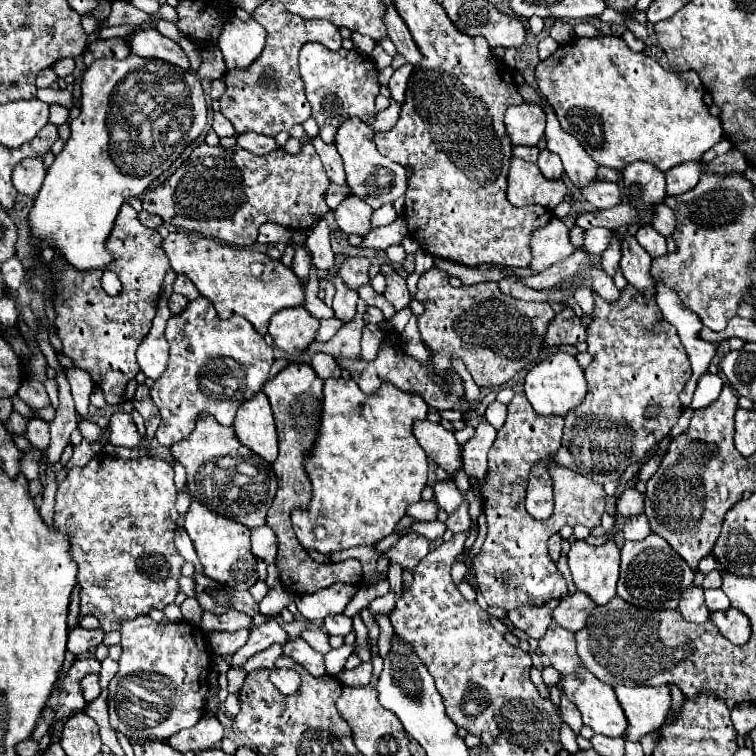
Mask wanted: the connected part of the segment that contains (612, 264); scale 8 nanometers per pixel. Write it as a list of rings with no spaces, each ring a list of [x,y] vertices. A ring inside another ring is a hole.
[[[615,230],[613,232],[613,238],[611,238],[611,246],[605,250],[605,254],[601,256],[601,264],[603,264],[603,270],[613,276],[619,268],[619,258],[621,258],[621,248],[619,248],[619,232]]]

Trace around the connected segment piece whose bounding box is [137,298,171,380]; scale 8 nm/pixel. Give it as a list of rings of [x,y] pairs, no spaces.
[[[161,298],[159,304],[157,304],[157,316],[153,318],[153,326],[137,348],[139,366],[145,372],[145,376],[153,378],[153,380],[157,380],[165,372],[165,366],[169,362],[169,358],[167,358],[169,356],[167,354],[169,342],[163,334],[169,316],[171,316],[171,312],[169,312],[169,306],[167,306],[167,298]]]

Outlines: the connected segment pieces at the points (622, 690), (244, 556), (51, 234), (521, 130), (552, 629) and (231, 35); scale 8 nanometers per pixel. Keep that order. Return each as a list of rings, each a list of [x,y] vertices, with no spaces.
[[[615,686],[617,698],[627,718],[625,740],[639,742],[641,736],[655,732],[671,708],[669,686]]]
[[[193,502],[189,506],[189,512],[185,514],[185,530],[195,544],[205,576],[213,578],[219,584],[231,586],[235,590],[249,590],[259,580],[257,568],[255,568],[257,558],[253,556],[251,542],[249,542],[249,534],[251,534],[249,528],[229,518],[221,518],[219,514],[213,514],[199,502]]]
[[[129,54],[123,60],[95,60],[81,82],[81,112],[69,124],[71,138],[47,170],[45,182],[29,214],[35,244],[59,248],[63,258],[67,258],[67,262],[77,270],[105,268],[111,262],[111,254],[105,250],[105,238],[109,238],[109,230],[113,228],[121,204],[131,196],[139,196],[157,176],[161,176],[181,156],[181,152],[197,140],[205,130],[205,124],[207,104],[201,82],[193,72],[179,70],[163,60],[141,58],[135,54]]]
[[[511,106],[505,114],[505,126],[513,146],[537,146],[545,130],[545,114],[537,106]]]
[[[551,624],[545,635],[538,641],[538,647],[543,656],[547,656],[549,664],[561,674],[571,674],[577,666],[579,656],[575,650],[575,636],[569,630],[561,630],[561,626]]]
[[[233,18],[219,36],[219,48],[227,70],[247,70],[263,52],[265,28],[253,18],[243,22]]]

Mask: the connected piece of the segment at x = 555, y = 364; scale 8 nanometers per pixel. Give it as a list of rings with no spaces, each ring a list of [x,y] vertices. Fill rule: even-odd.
[[[557,352],[557,354],[549,356],[549,358],[545,358],[543,362],[535,364],[527,372],[523,388],[525,388],[527,400],[531,402],[535,412],[541,414],[541,416],[549,416],[549,414],[565,416],[567,410],[575,408],[587,394],[587,382],[585,382],[581,366],[577,364],[575,356],[565,354],[565,352]]]

